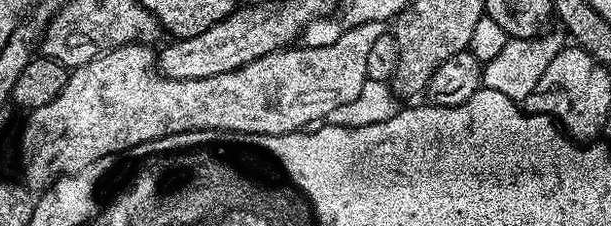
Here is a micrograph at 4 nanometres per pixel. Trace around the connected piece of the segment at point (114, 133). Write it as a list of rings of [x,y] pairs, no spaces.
[[[381,21],[352,27],[340,40],[328,47],[287,47],[264,55],[236,71],[212,75],[204,79],[172,79],[156,68],[156,53],[149,44],[135,43],[108,51],[88,63],[77,66],[67,76],[64,87],[52,103],[29,110],[22,134],[18,137],[18,157],[22,160],[22,177],[27,189],[42,191],[67,173],[84,171],[92,163],[129,151],[140,143],[170,138],[177,133],[221,131],[227,133],[259,133],[284,135],[296,133],[321,122],[340,103],[352,103],[366,82],[368,54],[376,39],[387,33]]]

